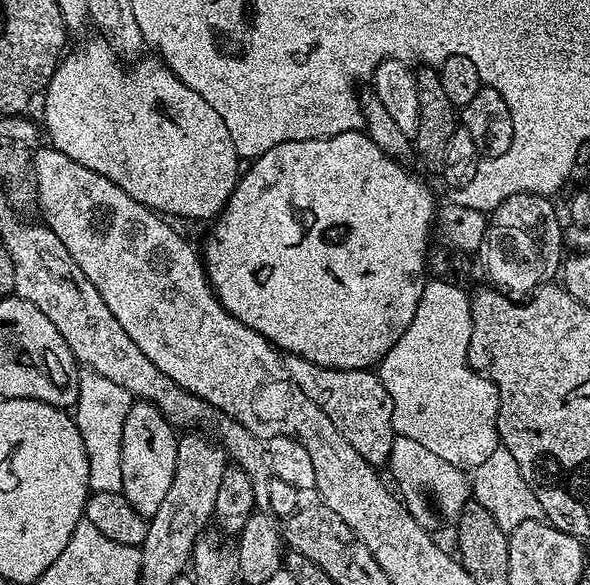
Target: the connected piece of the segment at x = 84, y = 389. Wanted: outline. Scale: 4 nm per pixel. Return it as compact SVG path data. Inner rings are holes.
M92 369L86 370L78 381L78 399L75 406L77 428L83 437L83 449L87 453L87 473L89 474L90 492L115 493L123 485L123 425L127 421L127 413L133 408L134 398L123 385L115 385L115 381L107 381Z

